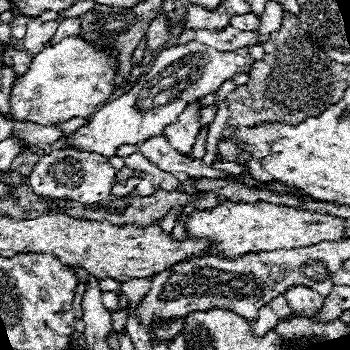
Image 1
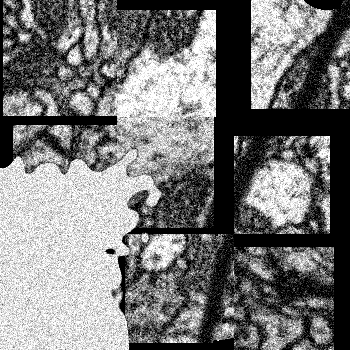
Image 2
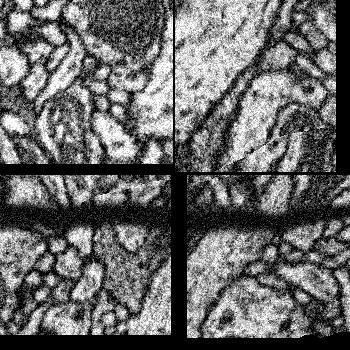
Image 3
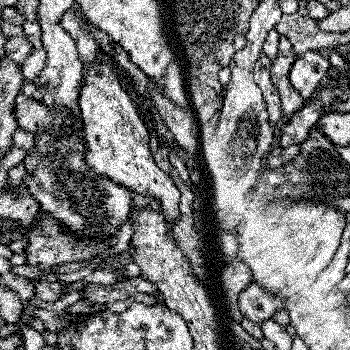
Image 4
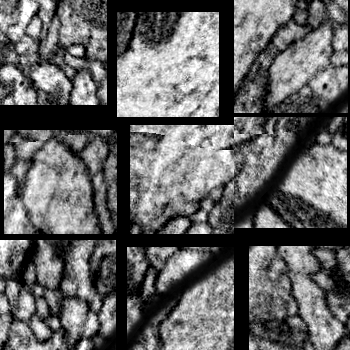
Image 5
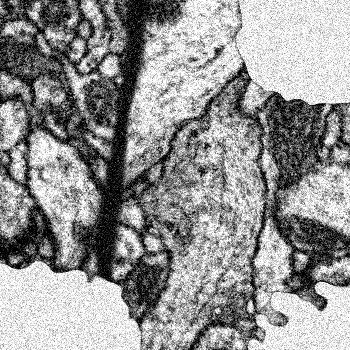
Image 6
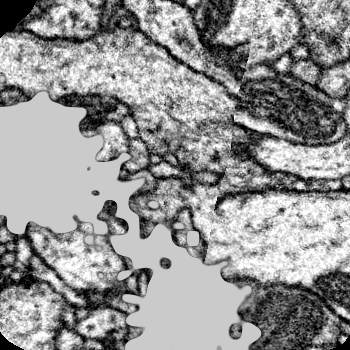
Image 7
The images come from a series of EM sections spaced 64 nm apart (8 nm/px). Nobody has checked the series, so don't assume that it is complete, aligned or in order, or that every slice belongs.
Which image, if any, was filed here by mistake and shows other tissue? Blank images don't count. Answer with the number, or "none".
none

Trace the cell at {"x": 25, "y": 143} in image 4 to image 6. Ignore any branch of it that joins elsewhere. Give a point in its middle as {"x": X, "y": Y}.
{"x": 332, "y": 134}

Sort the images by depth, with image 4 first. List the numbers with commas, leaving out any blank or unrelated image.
4, 1, 3, 7, 6, 5, 2

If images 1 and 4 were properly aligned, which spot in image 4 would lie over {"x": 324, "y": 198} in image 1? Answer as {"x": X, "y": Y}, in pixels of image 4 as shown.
{"x": 120, "y": 50}

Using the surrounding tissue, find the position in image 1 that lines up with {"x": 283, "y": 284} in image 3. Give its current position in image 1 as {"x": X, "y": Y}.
{"x": 82, "y": 313}

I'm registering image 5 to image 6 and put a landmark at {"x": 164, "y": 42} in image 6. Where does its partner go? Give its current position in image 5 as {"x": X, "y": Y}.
{"x": 165, "y": 59}

